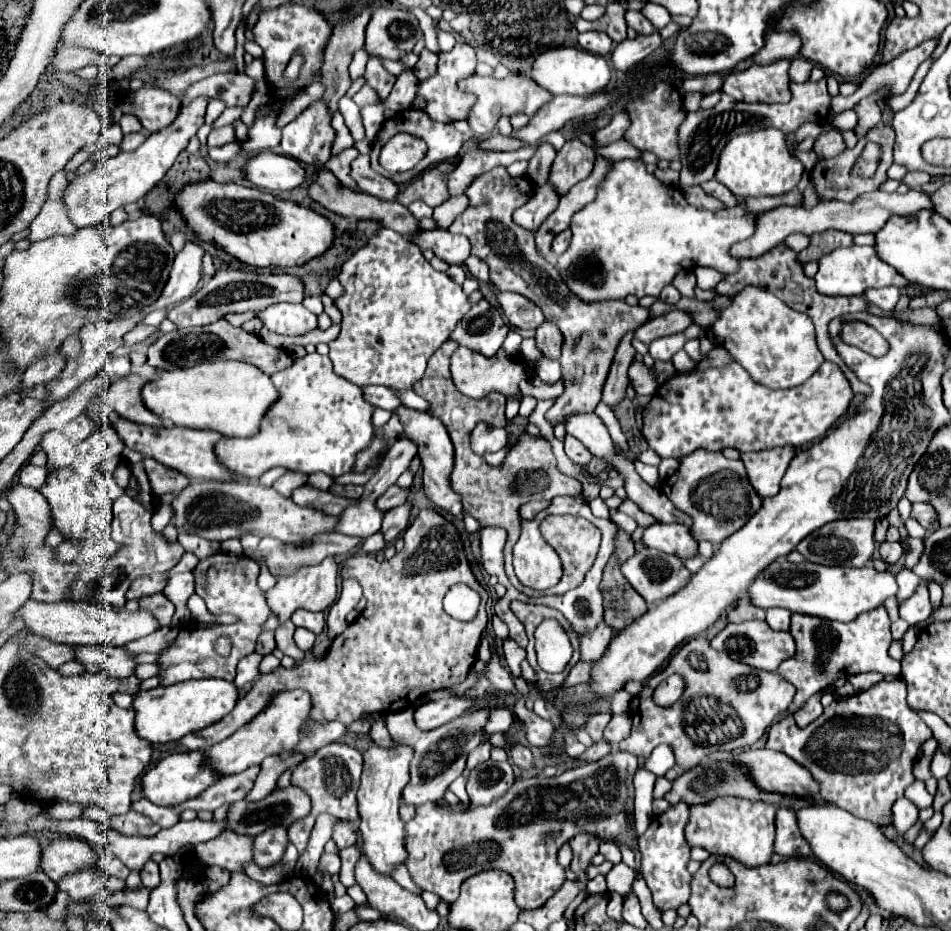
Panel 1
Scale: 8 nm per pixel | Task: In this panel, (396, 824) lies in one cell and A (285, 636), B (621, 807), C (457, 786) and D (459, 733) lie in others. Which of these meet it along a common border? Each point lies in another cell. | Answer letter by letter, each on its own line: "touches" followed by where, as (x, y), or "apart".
A: apart
B: touches (404, 843)
C: apart
D: touches (410, 764)

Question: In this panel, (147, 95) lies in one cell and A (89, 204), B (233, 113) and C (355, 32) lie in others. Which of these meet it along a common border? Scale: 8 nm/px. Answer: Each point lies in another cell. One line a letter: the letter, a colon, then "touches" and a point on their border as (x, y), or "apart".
A: touches (168, 125)
B: apart
C: apart

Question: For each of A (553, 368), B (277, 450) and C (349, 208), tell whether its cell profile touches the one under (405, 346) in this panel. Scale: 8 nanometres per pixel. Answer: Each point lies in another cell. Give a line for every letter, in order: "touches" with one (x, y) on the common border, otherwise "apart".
A: apart
B: touches (341, 375)
C: touches (396, 231)

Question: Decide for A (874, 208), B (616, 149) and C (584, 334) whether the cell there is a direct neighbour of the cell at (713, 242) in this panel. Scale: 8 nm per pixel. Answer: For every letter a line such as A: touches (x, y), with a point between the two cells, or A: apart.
A: touches (744, 239)
B: touches (627, 158)
C: touches (575, 294)

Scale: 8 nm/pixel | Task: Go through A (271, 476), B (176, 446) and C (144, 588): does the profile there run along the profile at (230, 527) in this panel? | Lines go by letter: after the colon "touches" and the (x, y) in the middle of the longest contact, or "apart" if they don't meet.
A: touches (263, 485)
B: touches (214, 480)
C: apart

